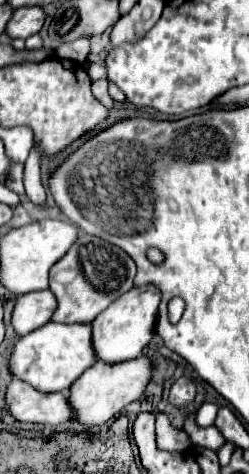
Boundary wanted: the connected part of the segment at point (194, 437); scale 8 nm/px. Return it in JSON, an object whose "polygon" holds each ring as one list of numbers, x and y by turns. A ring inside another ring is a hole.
{"polygon":[[195,414,185,418,185,432,189,434,189,438,195,446,203,446,203,448,209,448,209,450,217,450,225,442,225,438,217,432,217,428,213,428,213,426,199,428,195,424]]}

